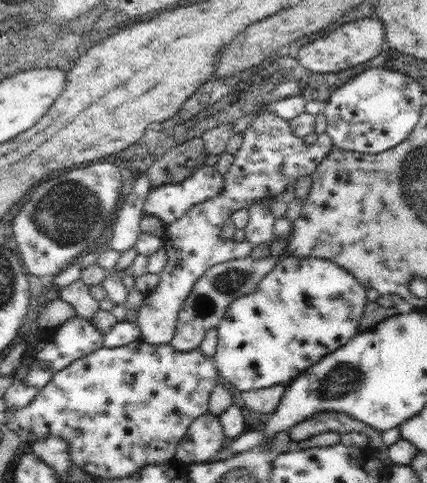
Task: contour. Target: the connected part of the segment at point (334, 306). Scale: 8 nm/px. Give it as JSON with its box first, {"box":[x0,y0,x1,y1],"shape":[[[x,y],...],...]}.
{"box":[213,255,368,392],"shape":[[[283,255],[252,293],[231,302],[217,325],[218,342],[213,358],[219,374],[241,392],[291,384],[305,368],[317,364],[327,353],[335,352],[361,332],[359,321],[368,302],[366,290],[351,272],[337,263],[325,258]]]}

